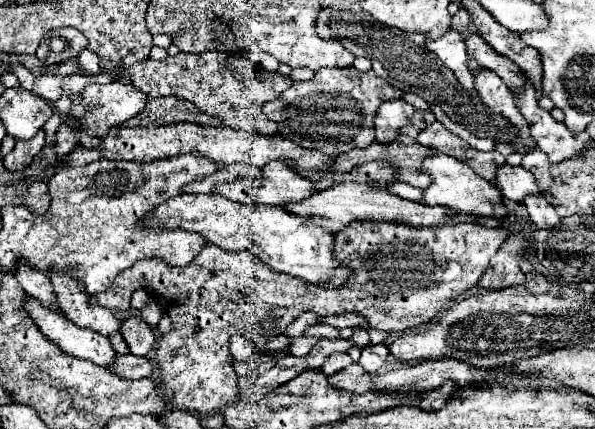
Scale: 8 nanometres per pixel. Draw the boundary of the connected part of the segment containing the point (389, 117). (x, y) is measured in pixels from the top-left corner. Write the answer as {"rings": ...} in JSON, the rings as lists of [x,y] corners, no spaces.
{"rings":[[[390,100],[378,108],[378,114],[374,116],[374,130],[376,140],[380,144],[388,144],[398,136],[398,130],[408,124],[410,116],[414,112],[414,106],[406,104],[404,100]]]}

